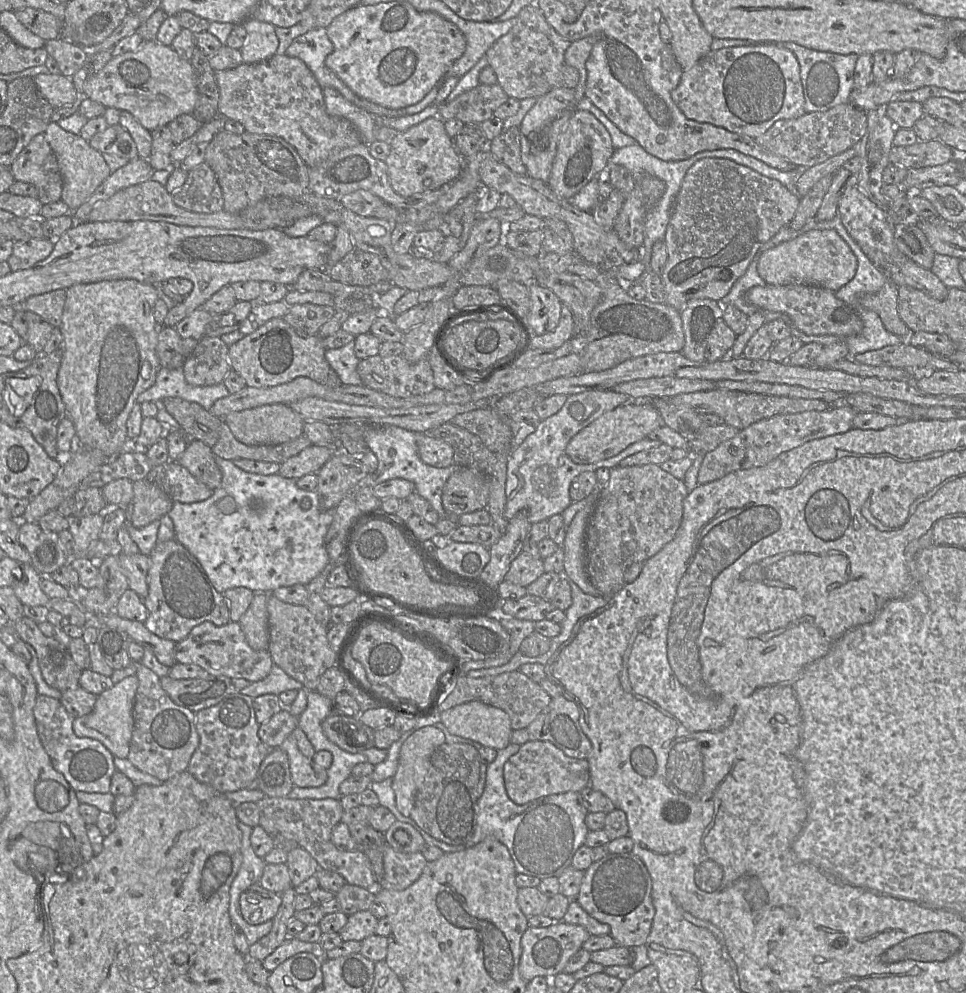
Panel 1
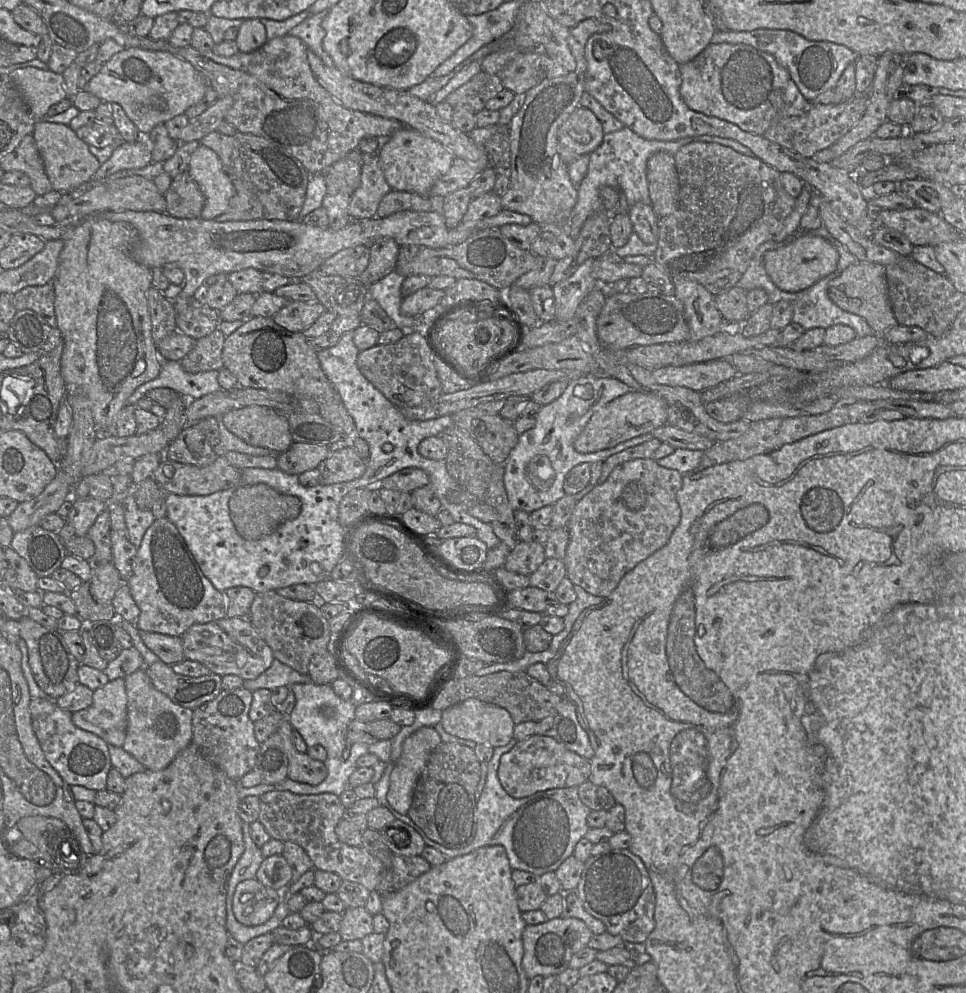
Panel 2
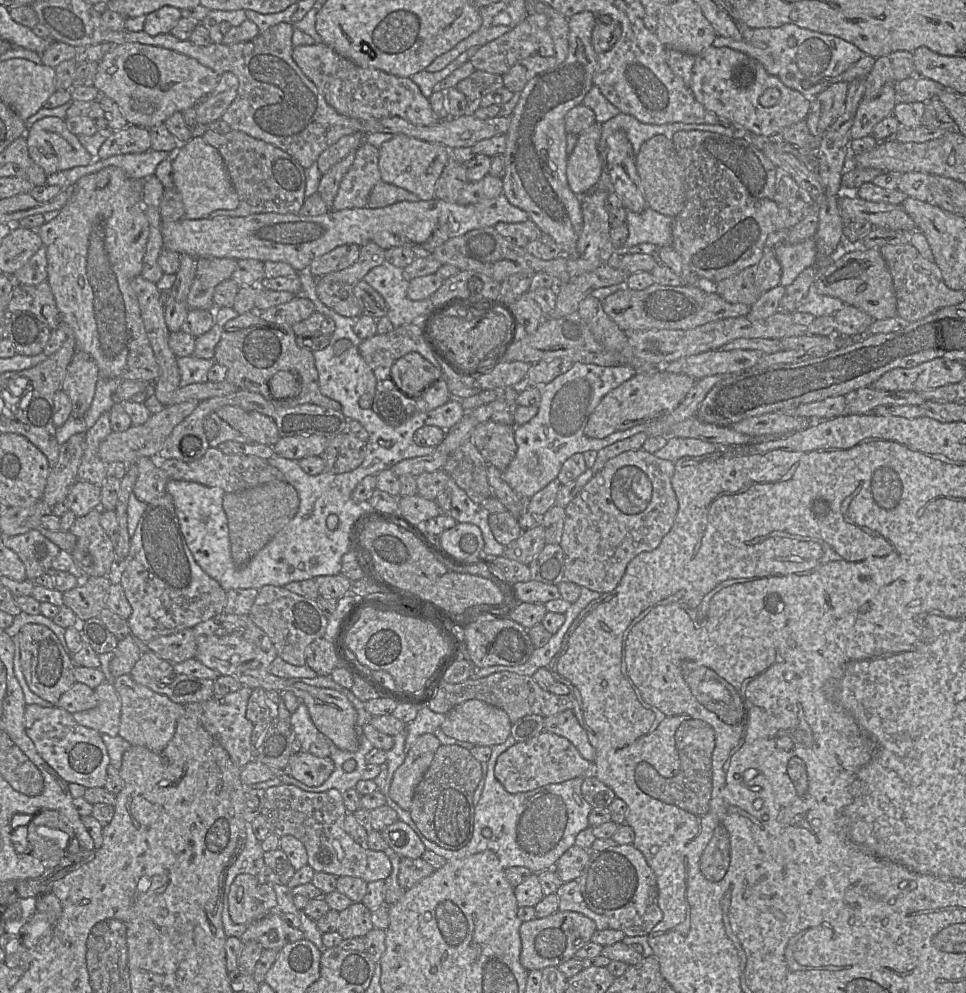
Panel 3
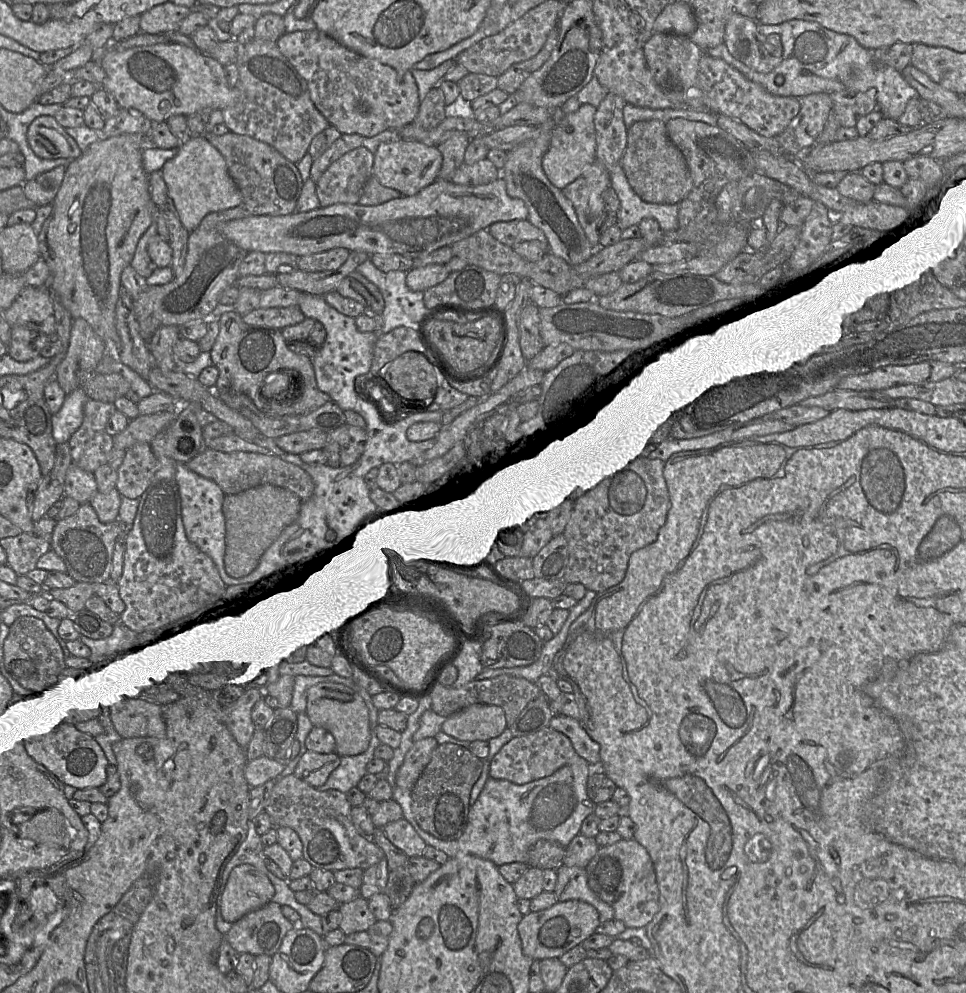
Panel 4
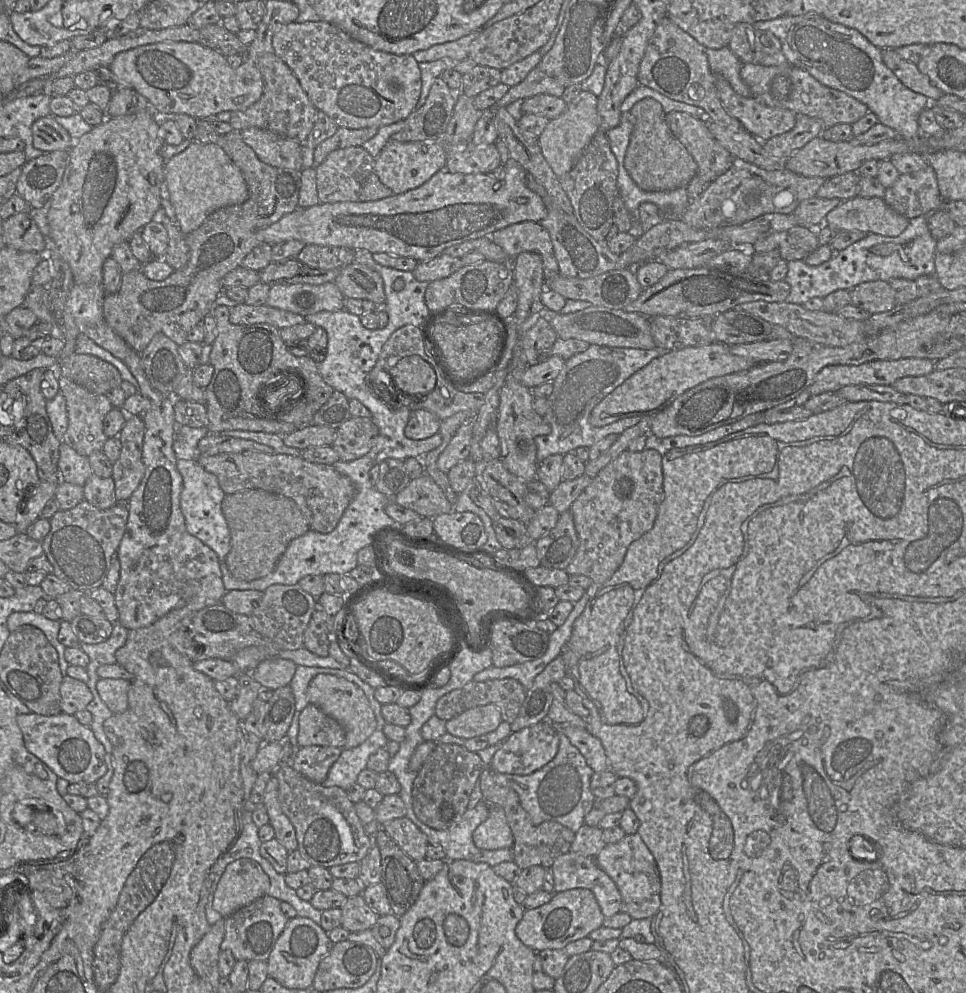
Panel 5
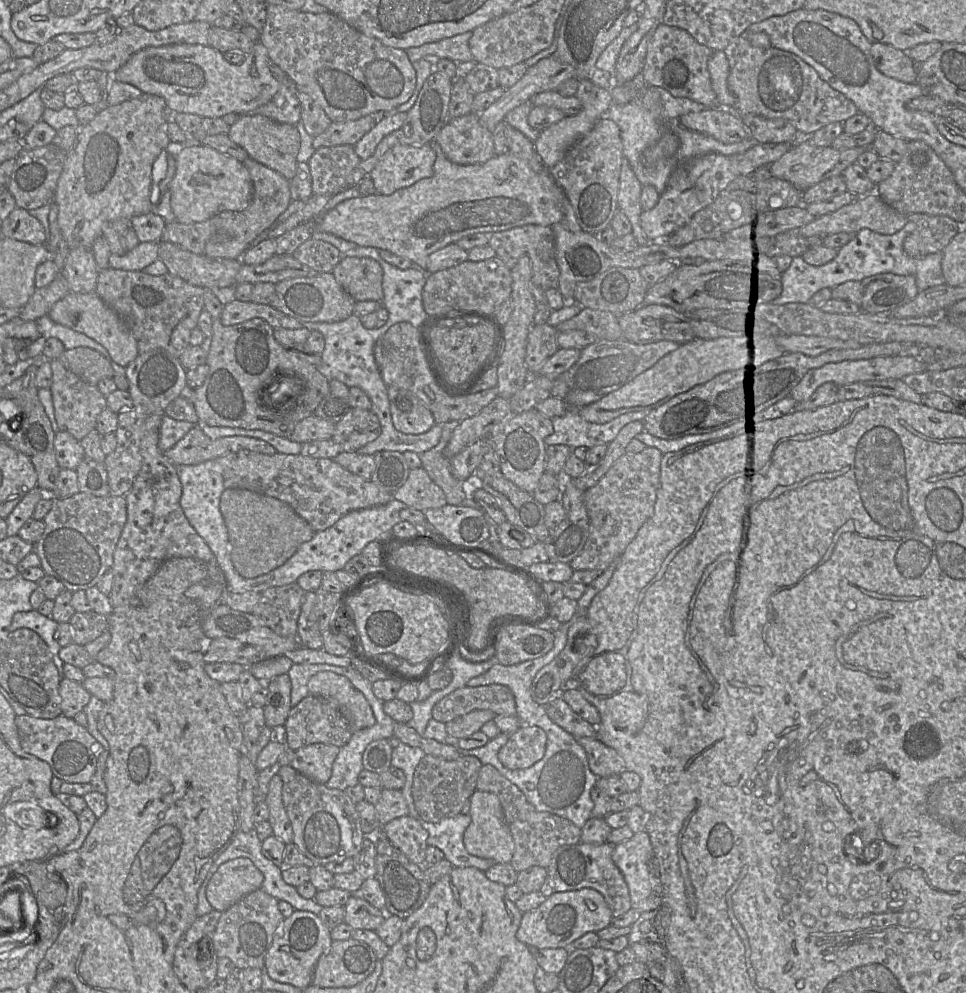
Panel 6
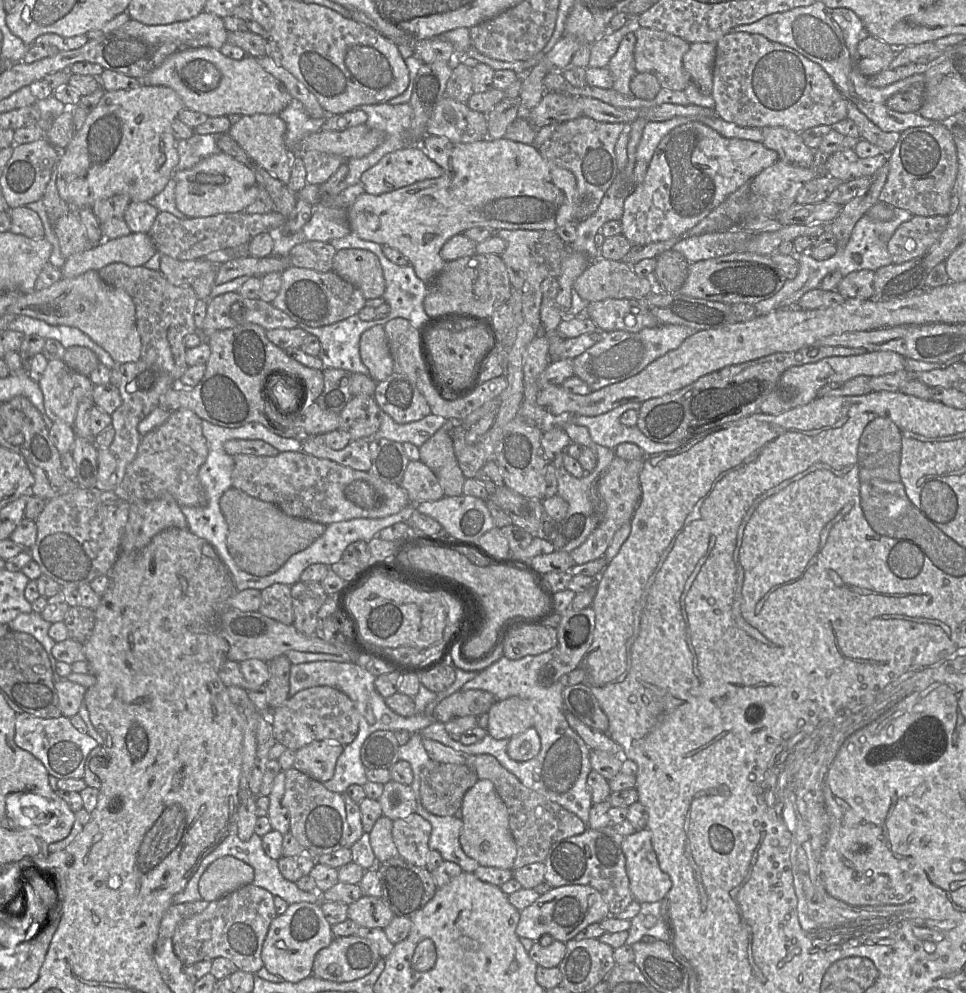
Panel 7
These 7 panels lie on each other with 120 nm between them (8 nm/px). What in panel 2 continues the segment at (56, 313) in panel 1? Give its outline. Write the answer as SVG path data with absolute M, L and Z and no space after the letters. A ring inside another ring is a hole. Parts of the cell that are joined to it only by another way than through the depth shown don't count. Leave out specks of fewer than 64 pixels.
M52 282L43 286L29 286L14 294L17 311L33 310L42 316L51 328L57 328L54 303L55 292Z

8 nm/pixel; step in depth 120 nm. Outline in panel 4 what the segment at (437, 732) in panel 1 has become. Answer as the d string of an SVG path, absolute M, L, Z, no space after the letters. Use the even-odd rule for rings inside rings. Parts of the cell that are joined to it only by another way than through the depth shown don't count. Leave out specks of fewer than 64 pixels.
M427 737L413 742L397 770L397 786L405 790L412 790L437 746L435 737Z

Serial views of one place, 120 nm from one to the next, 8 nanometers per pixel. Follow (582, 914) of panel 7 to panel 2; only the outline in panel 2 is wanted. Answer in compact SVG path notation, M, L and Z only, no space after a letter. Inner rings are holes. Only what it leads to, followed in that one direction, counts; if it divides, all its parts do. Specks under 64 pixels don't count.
M554 918L537 925L527 925L522 933L522 967L527 977L558 975L569 967L574 954L588 946L593 933L578 918Z

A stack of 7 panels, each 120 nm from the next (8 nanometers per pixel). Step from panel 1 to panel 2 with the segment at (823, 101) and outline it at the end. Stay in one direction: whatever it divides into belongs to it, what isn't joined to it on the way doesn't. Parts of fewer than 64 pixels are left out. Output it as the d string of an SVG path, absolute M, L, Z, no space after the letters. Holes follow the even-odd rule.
M761 28L753 31L729 31L716 29L711 43L715 44L718 41L750 45L774 56L777 62L789 72L799 92L809 102L813 102L820 94L833 90L844 70L850 64L854 64L859 57L844 45L808 40L790 30Z

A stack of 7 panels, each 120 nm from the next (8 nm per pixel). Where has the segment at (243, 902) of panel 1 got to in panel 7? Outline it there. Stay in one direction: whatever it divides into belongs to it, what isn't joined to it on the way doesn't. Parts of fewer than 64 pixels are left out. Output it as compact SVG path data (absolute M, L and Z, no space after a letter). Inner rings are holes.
M224 856L204 871L198 882L201 898L212 902L251 884L254 879L254 870L247 863L233 856Z

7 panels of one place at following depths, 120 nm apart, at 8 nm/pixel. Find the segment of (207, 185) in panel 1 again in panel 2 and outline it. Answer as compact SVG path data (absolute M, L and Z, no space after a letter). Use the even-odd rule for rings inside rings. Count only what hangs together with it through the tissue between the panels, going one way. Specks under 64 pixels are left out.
M187 170L173 178L164 195L166 213L176 218L200 217L206 201L199 185Z

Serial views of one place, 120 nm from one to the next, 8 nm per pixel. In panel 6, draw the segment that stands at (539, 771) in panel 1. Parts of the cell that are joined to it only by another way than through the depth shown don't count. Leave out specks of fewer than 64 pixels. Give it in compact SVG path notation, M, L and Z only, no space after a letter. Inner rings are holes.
M521 725L500 748L498 758L508 769L526 769L543 758L546 743L547 734L542 728Z

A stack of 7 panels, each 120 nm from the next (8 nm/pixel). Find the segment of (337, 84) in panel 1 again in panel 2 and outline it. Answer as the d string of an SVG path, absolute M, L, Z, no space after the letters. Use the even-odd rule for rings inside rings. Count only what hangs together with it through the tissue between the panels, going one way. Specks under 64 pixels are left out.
M328 11L311 15L299 25L292 28L288 34L298 37L307 47L307 49L314 52L328 67L335 67L333 59L323 48L323 39L325 37L325 30L321 24Z

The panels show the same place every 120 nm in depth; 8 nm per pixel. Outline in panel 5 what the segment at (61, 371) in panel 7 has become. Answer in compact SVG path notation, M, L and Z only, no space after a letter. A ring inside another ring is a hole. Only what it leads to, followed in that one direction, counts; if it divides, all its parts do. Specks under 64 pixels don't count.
M60 374L58 376L59 390L65 397L68 417L68 426L62 441L78 454L88 457L94 451L103 449L108 438L103 432L103 419L113 406L105 394L92 393L68 378Z

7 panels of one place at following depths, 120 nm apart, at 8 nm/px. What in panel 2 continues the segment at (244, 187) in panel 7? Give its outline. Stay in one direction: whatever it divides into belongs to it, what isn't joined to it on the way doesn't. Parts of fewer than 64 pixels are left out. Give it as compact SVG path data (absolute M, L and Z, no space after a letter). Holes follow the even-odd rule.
M200 144L191 155L187 171L197 182L206 199L200 217L214 220L224 213L235 194L235 187L223 170L217 153Z

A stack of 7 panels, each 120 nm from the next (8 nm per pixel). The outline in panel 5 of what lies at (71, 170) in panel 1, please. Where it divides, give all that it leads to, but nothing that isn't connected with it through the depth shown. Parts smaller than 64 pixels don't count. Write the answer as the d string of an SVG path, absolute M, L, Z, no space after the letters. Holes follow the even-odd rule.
M48 115L37 119L32 124L33 146L44 152L57 150L70 150L74 140L55 120L54 116Z

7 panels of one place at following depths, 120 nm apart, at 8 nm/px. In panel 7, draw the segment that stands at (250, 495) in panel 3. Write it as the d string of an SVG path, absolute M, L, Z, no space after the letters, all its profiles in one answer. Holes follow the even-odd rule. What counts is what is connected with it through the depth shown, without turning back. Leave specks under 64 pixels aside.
M235 487L221 496L220 508L228 524L227 547L233 560L241 570L258 577L277 571L293 554L319 538L327 526L288 516L274 504L254 498Z

